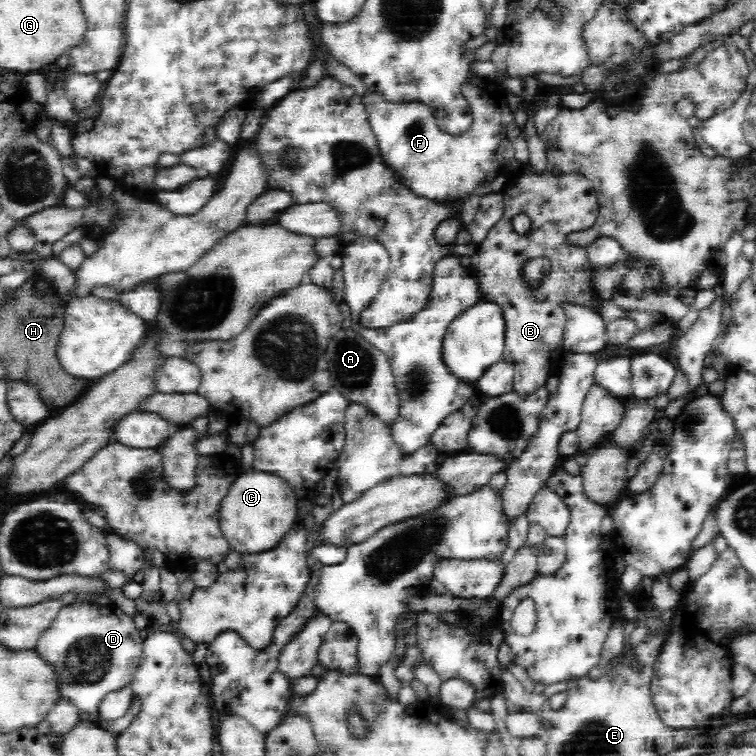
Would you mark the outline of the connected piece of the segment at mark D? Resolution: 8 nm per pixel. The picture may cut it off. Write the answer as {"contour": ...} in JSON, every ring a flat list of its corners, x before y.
{"contour":[[76,601,74,604,62,606,52,624,38,634,34,651,36,654,52,669,56,675,56,692,58,698,72,702,78,709,80,719,96,720,103,730,110,732,112,735,120,736,129,726,130,719,137,712,137,704,132,706,132,710,126,714,126,718,118,720,108,720,100,714,99,706,104,696,128,686,135,677,140,659,143,653,144,639,140,637,139,630,134,627,134,620,123,610,118,610,115,603,109,602,107,605,98,603,87,603,85,601]]}

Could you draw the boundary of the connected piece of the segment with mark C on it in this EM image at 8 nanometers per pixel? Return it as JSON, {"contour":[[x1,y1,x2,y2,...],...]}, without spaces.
{"contour":[[253,467,241,470,221,500,219,528,231,551,253,555,272,550,278,540,298,524,299,505,296,493,283,478]]}

